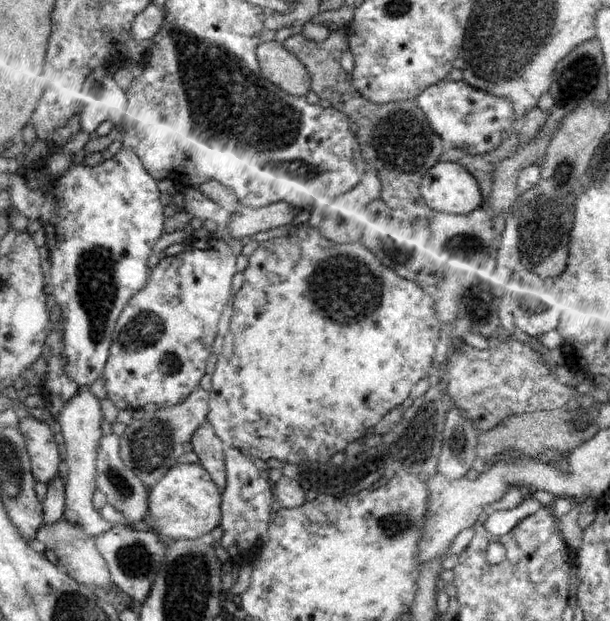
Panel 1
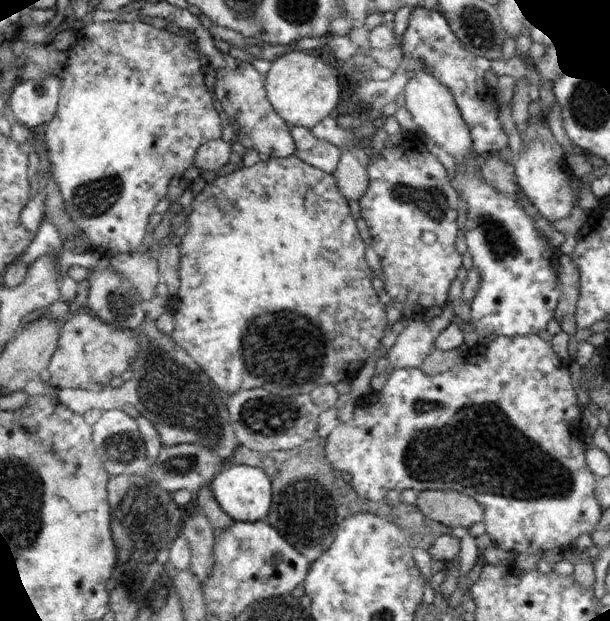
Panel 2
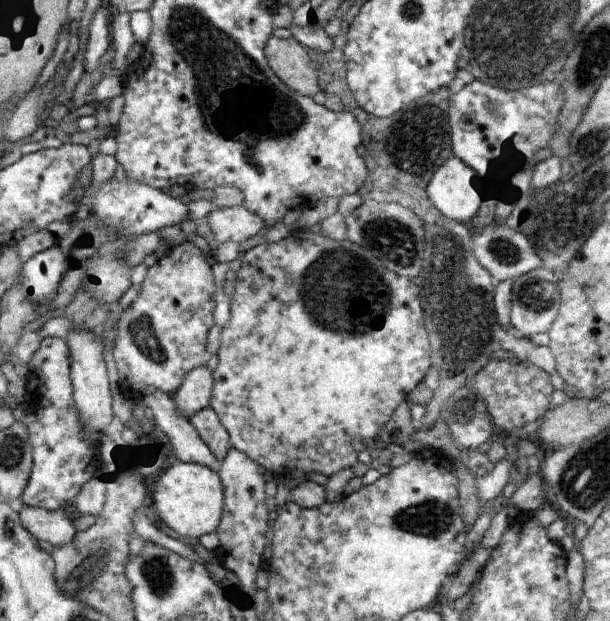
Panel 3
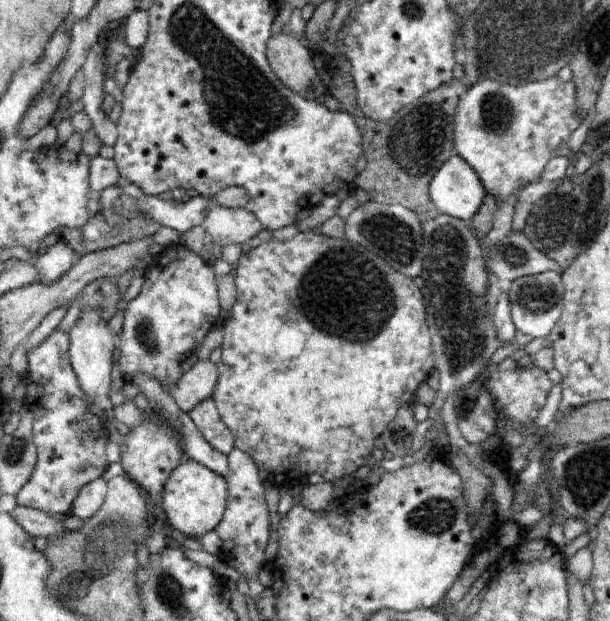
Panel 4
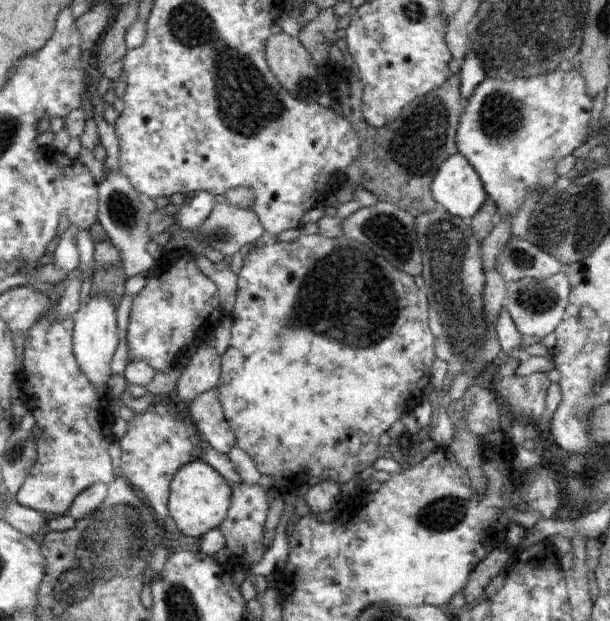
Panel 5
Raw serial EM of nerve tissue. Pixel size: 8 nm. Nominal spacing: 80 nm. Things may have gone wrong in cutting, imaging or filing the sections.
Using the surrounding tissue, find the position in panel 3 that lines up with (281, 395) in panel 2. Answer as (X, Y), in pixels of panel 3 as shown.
(371, 253)

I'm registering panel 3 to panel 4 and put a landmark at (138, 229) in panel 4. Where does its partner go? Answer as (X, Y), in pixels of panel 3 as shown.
(138, 229)

